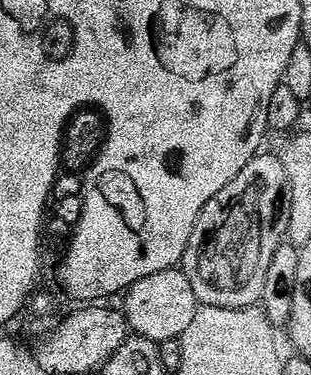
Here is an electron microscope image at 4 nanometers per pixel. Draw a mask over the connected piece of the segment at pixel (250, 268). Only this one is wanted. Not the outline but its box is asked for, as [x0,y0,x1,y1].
[181,154,290,308]

